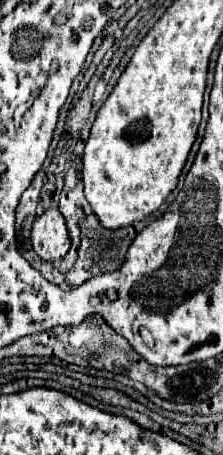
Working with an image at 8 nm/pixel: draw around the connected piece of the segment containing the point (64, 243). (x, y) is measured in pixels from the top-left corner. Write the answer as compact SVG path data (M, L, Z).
M49 208L35 218L31 228L31 246L45 262L57 262L69 252L71 238L57 208Z

